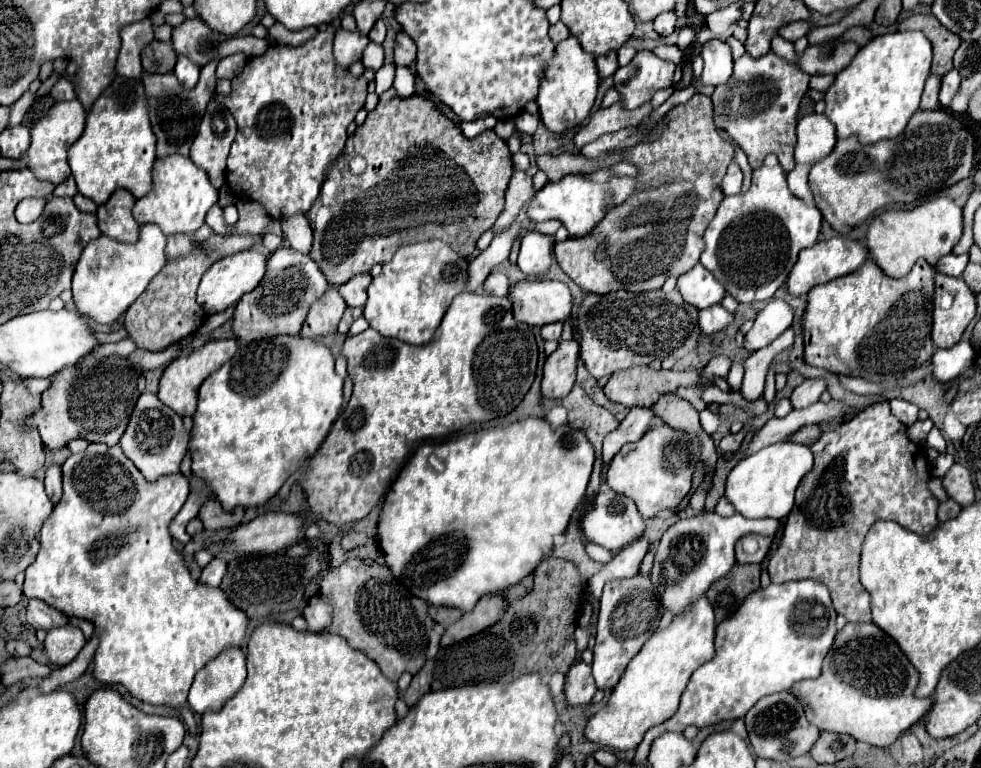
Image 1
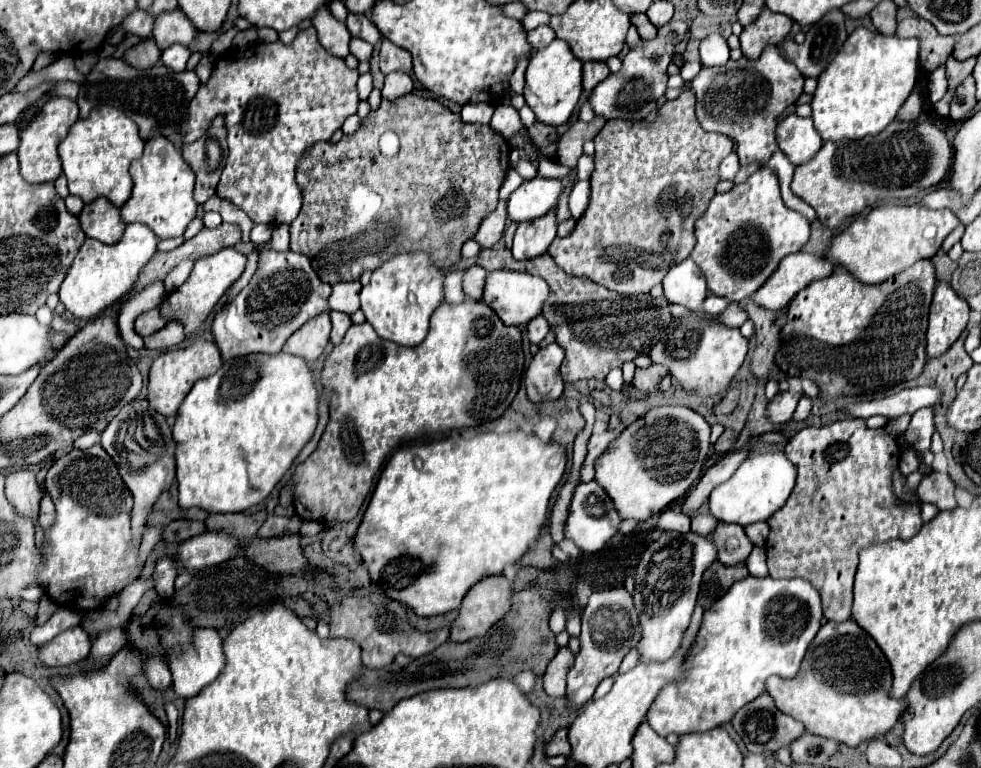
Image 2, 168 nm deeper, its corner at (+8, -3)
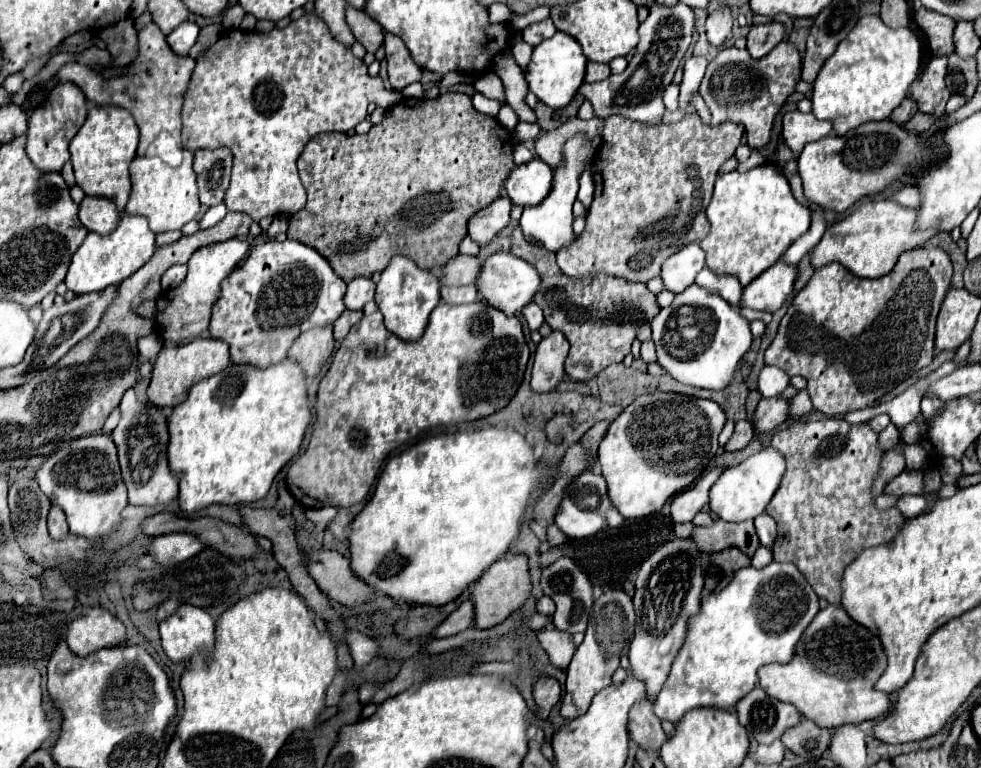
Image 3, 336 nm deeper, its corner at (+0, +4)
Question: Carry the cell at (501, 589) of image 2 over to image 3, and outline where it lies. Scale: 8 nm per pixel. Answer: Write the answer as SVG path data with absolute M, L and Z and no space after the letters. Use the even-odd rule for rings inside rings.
M508 554L500 558L492 568L482 574L478 586L472 594L474 602L474 628L486 630L500 622L504 622L512 612L522 608L530 592L530 574L528 574L528 558L524 554Z

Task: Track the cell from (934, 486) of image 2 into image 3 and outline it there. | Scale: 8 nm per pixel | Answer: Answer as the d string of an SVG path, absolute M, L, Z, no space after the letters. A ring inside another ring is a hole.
M904 470L900 476L896 476L888 486L886 492L896 494L896 496L904 496L904 494L926 494L926 484L924 484L924 476L918 470Z

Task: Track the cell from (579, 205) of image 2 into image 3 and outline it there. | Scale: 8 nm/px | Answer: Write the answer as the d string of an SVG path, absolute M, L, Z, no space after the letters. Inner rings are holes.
M586 170L580 176L580 192L578 192L578 200L584 204L584 208L588 208L592 204L592 196L594 196L594 180L592 174Z

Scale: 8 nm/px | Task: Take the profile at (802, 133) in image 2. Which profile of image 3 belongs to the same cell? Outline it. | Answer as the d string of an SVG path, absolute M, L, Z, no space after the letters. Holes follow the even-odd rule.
M792 110L784 114L784 130L782 130L784 142L790 146L794 156L798 156L808 142L826 138L832 132L832 124L818 120L814 114Z

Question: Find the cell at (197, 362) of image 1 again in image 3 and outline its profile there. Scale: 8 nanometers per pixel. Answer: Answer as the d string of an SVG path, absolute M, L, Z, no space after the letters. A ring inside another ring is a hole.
M198 338L198 340L192 340L182 346L162 348L158 354L158 360L154 364L154 370L152 370L148 398L150 398L150 402L154 402L160 408L164 408L164 406L174 408L180 402L184 402L184 398L188 396L188 390L192 388L194 382L224 370L228 364L230 364L230 352L228 352L226 342L214 340L214 338Z

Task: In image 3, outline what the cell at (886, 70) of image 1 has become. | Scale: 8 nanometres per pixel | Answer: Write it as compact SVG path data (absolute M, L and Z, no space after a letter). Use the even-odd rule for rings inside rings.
M862 16L856 26L852 28L852 34L840 42L832 58L824 62L820 74L816 76L814 90L812 90L812 112L818 120L828 120L834 124L834 132L838 136L844 136L848 130L858 128L864 122L870 120L886 120L896 106L906 98L912 82L920 74L920 62L922 62L922 44L916 32L910 28L888 28L884 22L880 22L878 16Z

